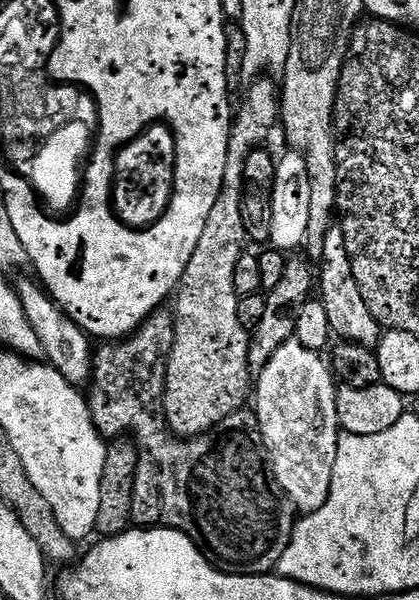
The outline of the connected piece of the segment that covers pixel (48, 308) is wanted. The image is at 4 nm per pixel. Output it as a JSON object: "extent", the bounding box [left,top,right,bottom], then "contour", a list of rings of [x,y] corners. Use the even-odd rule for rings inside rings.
{"extent":[17,282,93,385],"contour":[[[38,282],[18,284],[17,292],[25,314],[29,319],[32,329],[37,333],[37,338],[43,346],[43,355],[46,362],[57,369],[68,381],[76,385],[83,385],[91,378],[93,370],[92,340],[86,331],[80,329],[59,304],[47,294]]]}

